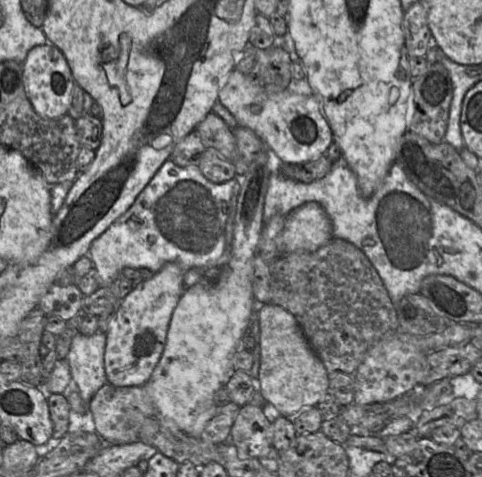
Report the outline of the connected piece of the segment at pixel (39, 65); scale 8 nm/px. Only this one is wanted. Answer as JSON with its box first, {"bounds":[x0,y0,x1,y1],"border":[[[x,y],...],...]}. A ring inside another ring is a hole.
{"bounds":[23,43,75,119],"border":[[[51,43],[34,46],[23,63],[23,80],[26,95],[40,116],[55,119],[67,114],[75,80],[60,49]]]}

